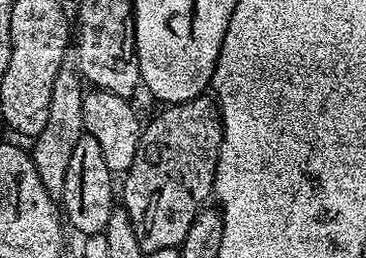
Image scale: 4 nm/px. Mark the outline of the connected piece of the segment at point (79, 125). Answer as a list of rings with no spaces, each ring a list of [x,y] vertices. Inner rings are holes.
[[[65,63],[58,75],[54,75],[54,91],[50,91],[50,116],[46,119],[46,127],[42,127],[42,131],[30,145],[30,156],[38,179],[42,179],[42,187],[46,187],[46,191],[53,195],[63,194],[70,154],[73,153],[78,139],[85,136],[82,119],[85,92],[86,85],[80,76],[79,68],[75,64]]]

